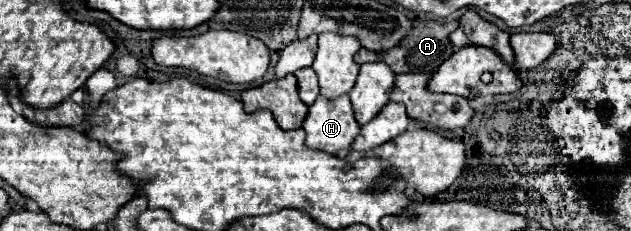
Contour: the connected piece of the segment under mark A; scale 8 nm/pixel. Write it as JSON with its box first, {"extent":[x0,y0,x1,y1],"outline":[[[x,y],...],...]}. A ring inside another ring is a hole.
{"extent":[382,22,458,74],"outline":[[[420,22],[416,24],[396,48],[382,52],[382,60],[396,72],[424,72],[432,74],[448,56],[452,56],[454,48],[448,40],[450,32],[458,28],[458,22]]]}

